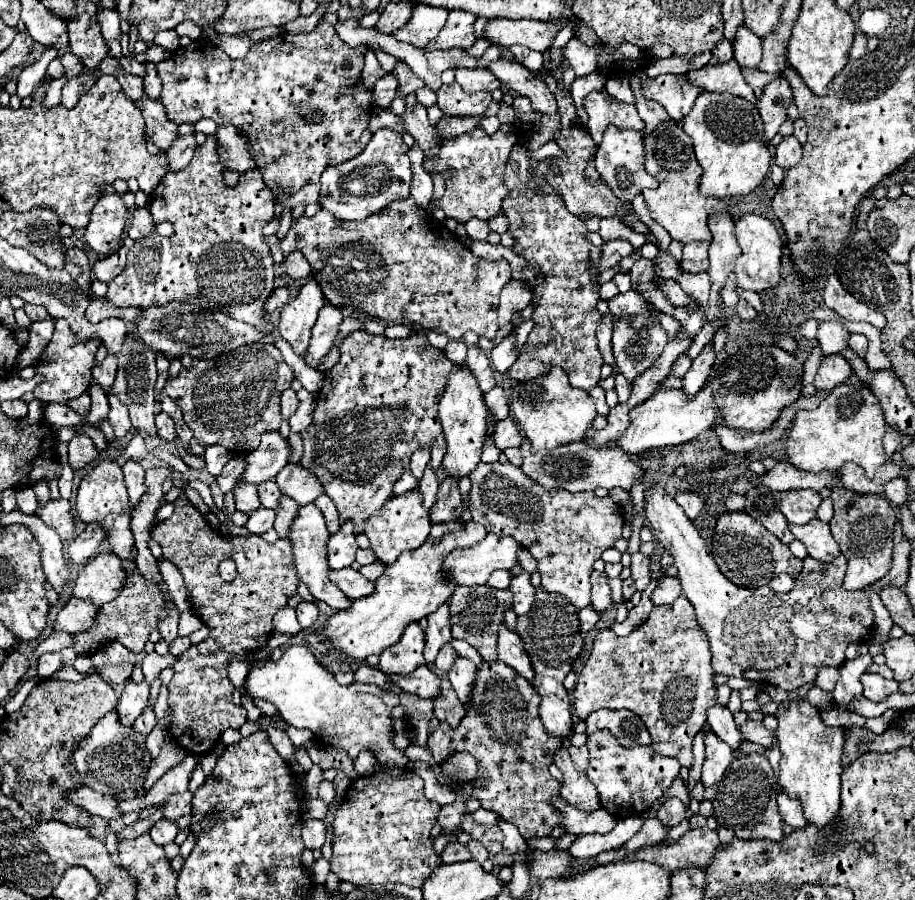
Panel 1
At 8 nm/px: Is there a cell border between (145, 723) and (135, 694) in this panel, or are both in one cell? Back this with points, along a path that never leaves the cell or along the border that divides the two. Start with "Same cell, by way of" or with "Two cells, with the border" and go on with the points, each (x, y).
Two cells, with the border (133, 727), (134, 722), (138, 719), (138, 716), (141, 716), (142, 712), (144, 711), (144, 708), (146, 708), (146, 706), (149, 705)

